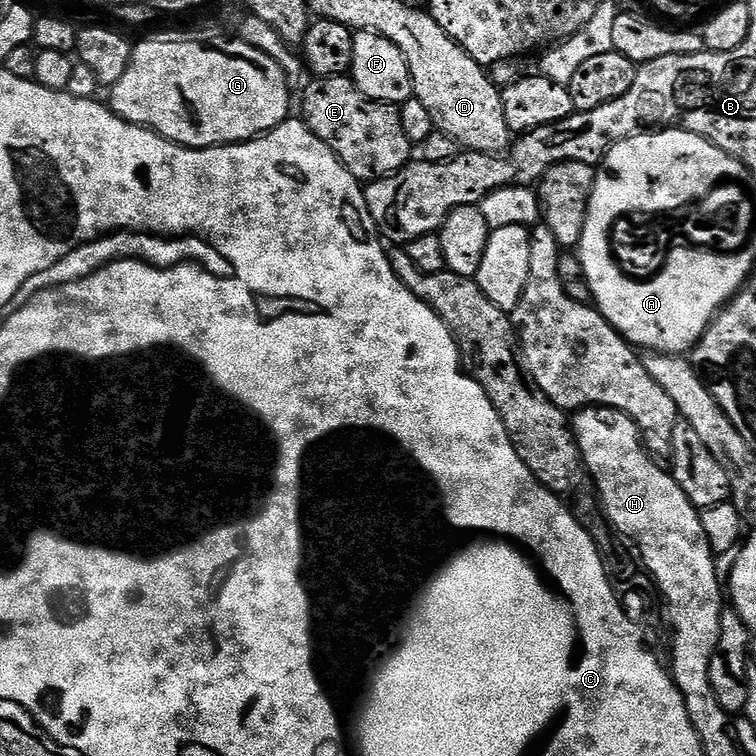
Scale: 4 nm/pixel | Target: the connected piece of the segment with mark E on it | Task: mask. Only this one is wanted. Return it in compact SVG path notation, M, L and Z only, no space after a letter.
M351 75L312 78L302 99L304 125L330 146L356 180L381 180L409 163L408 155L414 152L414 146L406 138L406 130L402 130L399 107L371 100L356 88Z

